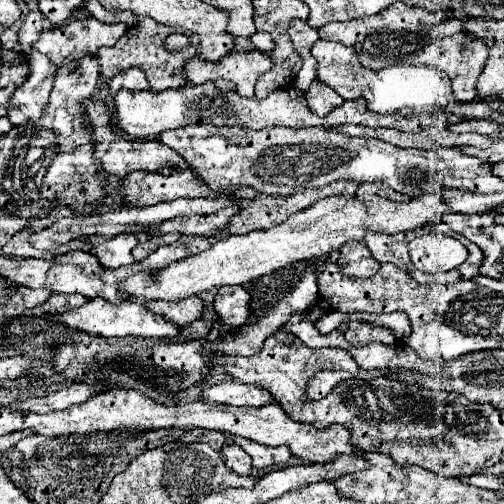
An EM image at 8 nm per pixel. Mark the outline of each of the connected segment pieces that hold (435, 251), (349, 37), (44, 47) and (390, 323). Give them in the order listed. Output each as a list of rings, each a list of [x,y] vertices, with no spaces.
[[[426,234],[426,236],[414,238],[408,244],[408,248],[410,248],[410,258],[414,266],[428,274],[454,270],[468,256],[464,244],[446,234]]]
[[[396,2],[380,14],[358,18],[350,22],[330,22],[318,30],[322,40],[340,42],[352,46],[364,68],[382,70],[394,64],[426,64],[442,70],[452,82],[452,94],[458,102],[474,102],[478,98],[478,78],[488,60],[488,46],[480,38],[470,36],[464,30],[464,22],[456,18],[444,18],[436,12],[428,12],[406,2]]]
[[[84,18],[84,20],[74,20],[72,24],[56,28],[56,30],[44,30],[40,34],[40,40],[34,44],[34,48],[40,50],[42,54],[46,54],[54,64],[64,66],[68,62],[74,62],[88,54],[94,54],[102,46],[114,46],[124,36],[126,30],[128,30],[128,26],[124,22],[104,24],[104,22],[98,22],[96,18]]]
[[[392,312],[392,314],[348,314],[350,320],[364,320],[364,322],[374,322],[380,326],[386,326],[396,332],[396,340],[404,342],[410,338],[410,322],[404,312]]]

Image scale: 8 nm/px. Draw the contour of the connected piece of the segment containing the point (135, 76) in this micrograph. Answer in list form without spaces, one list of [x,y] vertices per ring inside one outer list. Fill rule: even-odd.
[[[128,68],[128,70],[120,72],[120,74],[116,74],[112,78],[112,82],[109,82],[109,87],[112,90],[112,94],[116,94],[122,88],[126,88],[130,92],[140,92],[140,90],[148,90],[150,88],[148,80],[146,80],[146,76],[144,76],[144,72],[140,68]]]

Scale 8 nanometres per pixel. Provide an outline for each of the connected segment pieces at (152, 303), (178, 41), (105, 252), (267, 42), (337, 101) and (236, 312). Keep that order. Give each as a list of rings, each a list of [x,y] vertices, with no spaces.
[[[190,296],[190,298],[174,300],[174,302],[168,302],[168,300],[146,300],[144,306],[150,312],[162,314],[168,322],[172,322],[176,326],[188,326],[188,324],[192,324],[194,320],[198,320],[202,316],[202,306],[204,304],[202,304],[200,296]]]
[[[172,34],[172,36],[168,36],[168,40],[166,40],[166,48],[168,48],[168,50],[178,50],[178,48],[188,46],[188,44],[190,44],[190,40],[188,40],[188,36],[184,36],[184,34]]]
[[[120,234],[112,240],[104,240],[92,248],[92,254],[104,268],[120,268],[134,262],[132,250],[138,246],[136,234]]]
[[[256,32],[252,36],[252,44],[260,50],[260,52],[270,52],[274,48],[274,40],[270,34],[264,34],[264,32]]]
[[[320,80],[312,82],[312,86],[306,92],[306,100],[308,100],[308,108],[316,116],[326,116],[328,112],[332,112],[332,108],[336,108],[344,102],[344,98],[340,94],[336,94],[332,88],[328,88]]]
[[[222,286],[214,300],[214,310],[226,326],[240,328],[250,318],[250,294],[242,286]]]

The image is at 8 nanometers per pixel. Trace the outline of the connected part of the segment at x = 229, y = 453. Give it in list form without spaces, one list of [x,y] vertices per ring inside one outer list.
[[[226,444],[222,450],[224,450],[224,456],[226,456],[228,468],[232,468],[234,472],[240,472],[240,474],[250,474],[252,458],[240,446]]]

